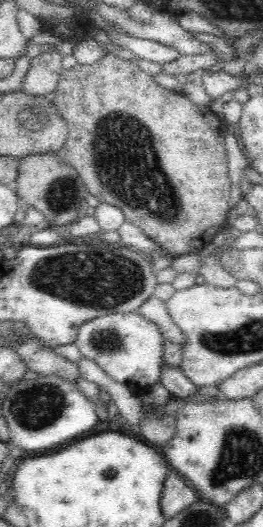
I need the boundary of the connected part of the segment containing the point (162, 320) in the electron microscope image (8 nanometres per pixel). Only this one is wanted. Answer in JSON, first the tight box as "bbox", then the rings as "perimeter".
{"bbox":[137,294,185,346],"perimeter":[[[152,294],[142,302],[137,312],[152,324],[155,324],[163,334],[163,338],[176,343],[178,346],[183,346],[185,336],[172,320],[164,301]]]}

